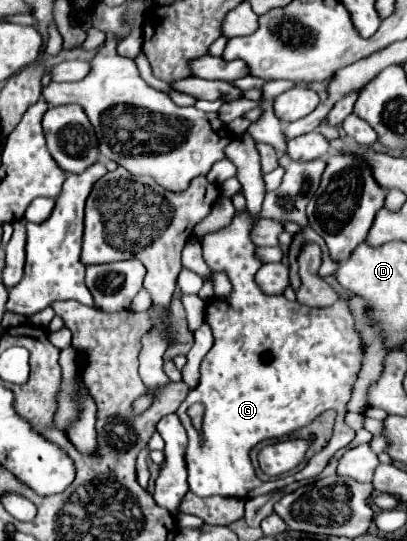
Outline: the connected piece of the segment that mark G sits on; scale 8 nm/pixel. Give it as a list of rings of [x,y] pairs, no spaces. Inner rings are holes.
[[[282,157],[282,165],[286,167],[284,183],[266,193],[262,213],[252,215],[248,211],[236,211],[230,225],[206,235],[200,241],[206,265],[212,271],[228,273],[232,293],[226,299],[212,297],[206,305],[204,321],[212,329],[214,347],[202,361],[200,385],[188,393],[176,411],[184,429],[188,431],[188,485],[198,497],[220,495],[252,499],[274,489],[284,489],[292,481],[316,477],[334,457],[334,453],[346,447],[356,435],[346,425],[344,417],[348,413],[348,401],[362,367],[364,345],[354,327],[348,301],[338,299],[330,307],[314,309],[284,297],[268,297],[254,281],[262,261],[258,259],[256,245],[250,239],[252,227],[260,219],[272,219],[282,225],[288,221],[306,225],[308,197],[314,195],[326,161],[314,159],[302,163]],[[192,403],[204,403],[206,407],[202,435],[198,435],[190,417],[186,415],[186,409]],[[326,409],[338,411],[330,445],[322,453],[314,455],[296,475],[280,481],[260,481],[250,461],[250,449],[260,441],[282,439],[296,429],[310,425]]]

